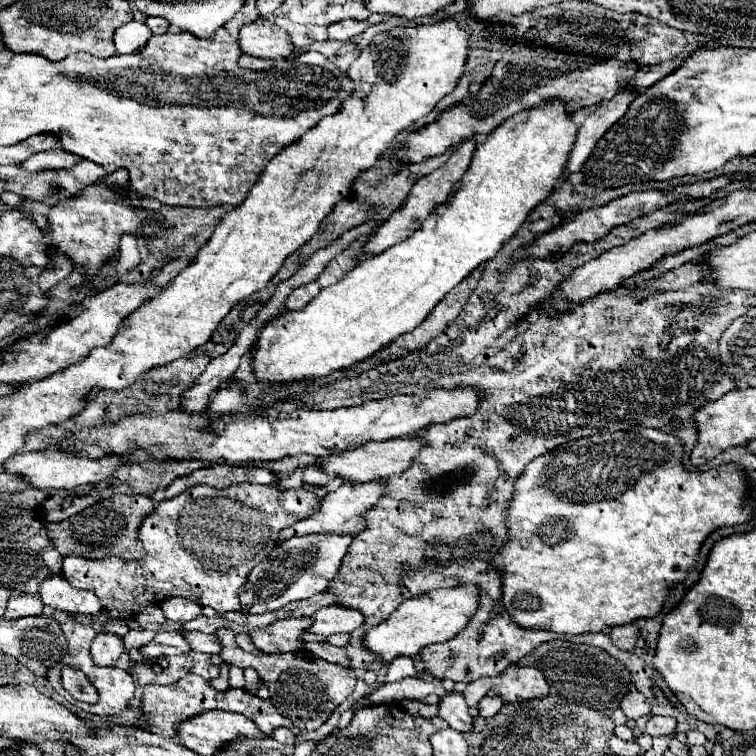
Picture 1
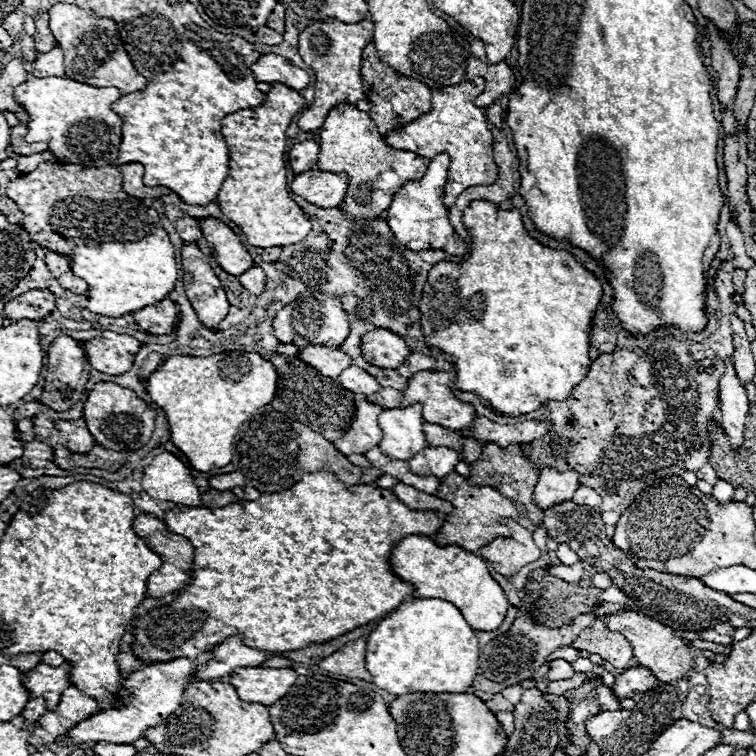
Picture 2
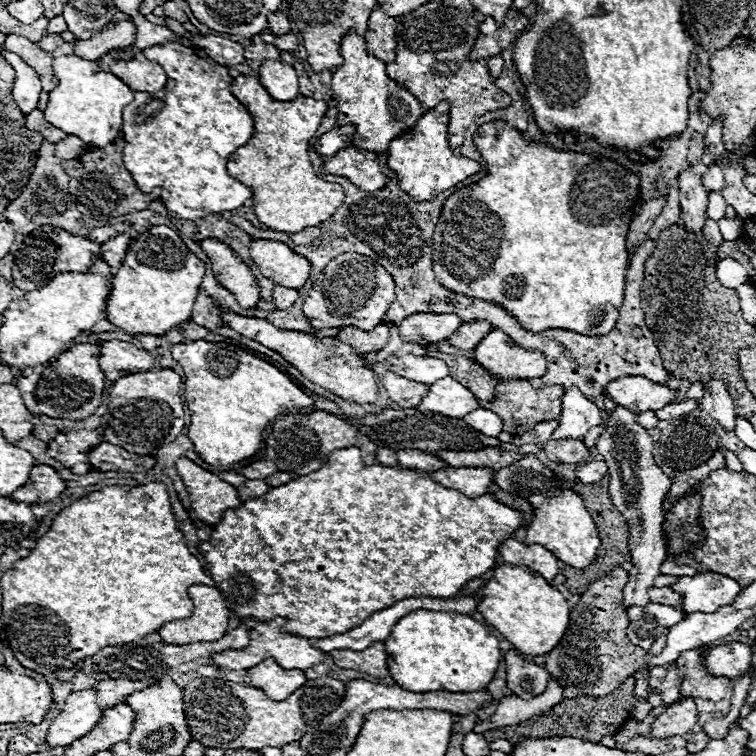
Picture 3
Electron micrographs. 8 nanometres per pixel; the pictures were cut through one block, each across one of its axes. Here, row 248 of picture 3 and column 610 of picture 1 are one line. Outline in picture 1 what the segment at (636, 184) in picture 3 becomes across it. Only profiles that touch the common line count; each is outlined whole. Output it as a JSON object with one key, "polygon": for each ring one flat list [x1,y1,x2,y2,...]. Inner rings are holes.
{"polygon":[[636,428,630,432,612,432,612,434,596,434,592,438,580,438,572,440,568,444,562,444,560,448,548,452,546,456,536,458,530,462,524,470,524,474,516,482,516,494,508,510,508,526,510,526,510,538,504,544,504,548,498,552,498,556,492,560,494,566,502,572,502,602,506,610,512,614,512,618,522,628,532,630,552,630,560,634,584,634,584,632,604,632,606,628,630,624,640,618,652,618,658,616,662,610,664,600,668,598,670,590,684,582,688,574,696,568,698,552,704,544,704,540,718,528,724,526,736,526,752,520,752,510,748,508,748,496,750,496,750,484,748,476,744,472,744,480,740,474,740,468,734,466,720,466,708,472,690,472,682,466,682,452,684,444,678,436,654,428]]}

